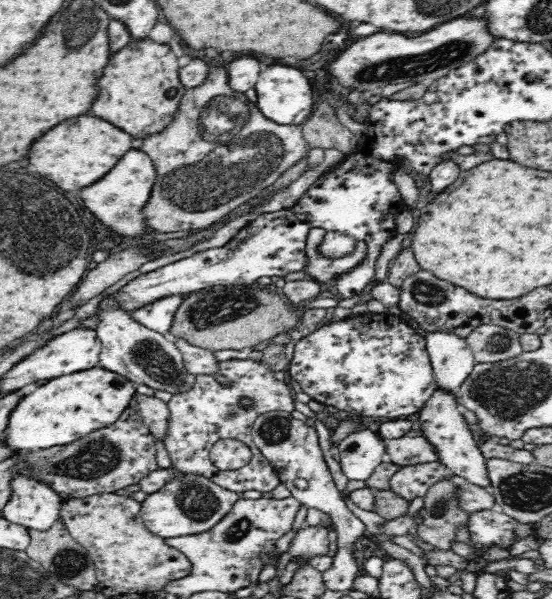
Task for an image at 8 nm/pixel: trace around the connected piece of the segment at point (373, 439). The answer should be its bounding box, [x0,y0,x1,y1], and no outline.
[339,426,385,481]

